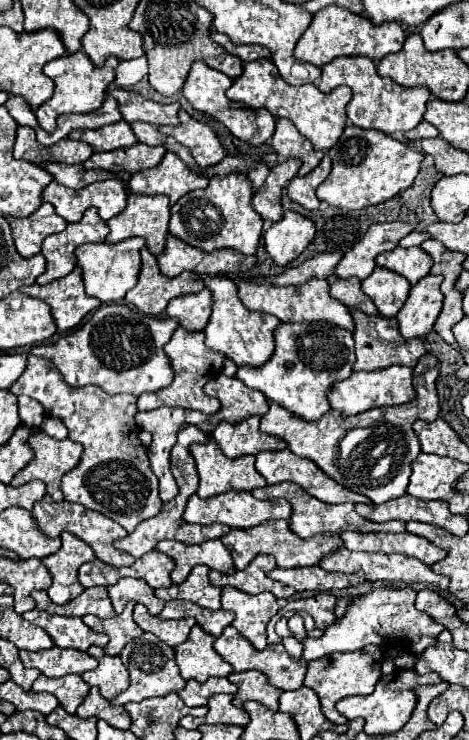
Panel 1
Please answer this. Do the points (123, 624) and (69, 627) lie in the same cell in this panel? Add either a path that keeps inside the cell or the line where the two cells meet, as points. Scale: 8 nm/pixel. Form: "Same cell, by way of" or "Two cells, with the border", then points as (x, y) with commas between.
Two cells, with the border (81, 617), (84, 624), (87, 624), (94, 632), (108, 635), (109, 642), (104, 649)

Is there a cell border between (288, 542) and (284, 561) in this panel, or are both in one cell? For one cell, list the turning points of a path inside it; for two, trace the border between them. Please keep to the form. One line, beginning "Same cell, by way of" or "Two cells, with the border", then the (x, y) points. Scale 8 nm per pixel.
Same cell, by way of (285, 552)

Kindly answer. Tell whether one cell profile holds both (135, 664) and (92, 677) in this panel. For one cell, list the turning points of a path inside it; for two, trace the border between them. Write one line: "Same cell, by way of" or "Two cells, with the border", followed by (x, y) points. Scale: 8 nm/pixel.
Two cells, with the border (111, 701), (113, 697), (116, 697), (129, 686), (129, 672), (126, 670), (119, 655)

